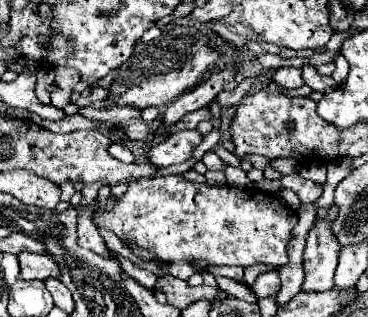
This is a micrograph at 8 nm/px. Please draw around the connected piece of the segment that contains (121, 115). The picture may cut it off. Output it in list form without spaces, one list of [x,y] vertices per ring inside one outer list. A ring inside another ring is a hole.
[[[94,106],[80,108],[78,114],[90,120],[112,120],[112,122],[126,122],[132,118],[140,118],[140,112],[134,112],[134,108],[108,108],[108,110],[96,110]]]

